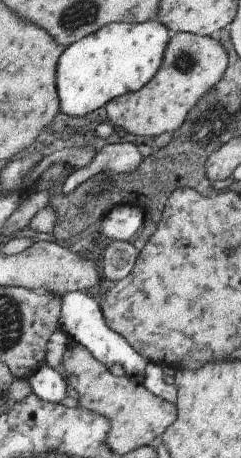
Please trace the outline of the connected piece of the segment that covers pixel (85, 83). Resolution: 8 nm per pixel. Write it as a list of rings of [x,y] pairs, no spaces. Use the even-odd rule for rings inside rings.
[[[151,20],[141,24],[109,24],[87,36],[83,40],[73,43],[61,58],[61,72],[59,72],[59,92],[62,111],[71,116],[87,116],[93,110],[107,106],[112,100],[120,96],[144,89],[160,71],[164,58],[171,43],[173,32],[160,20]]]

